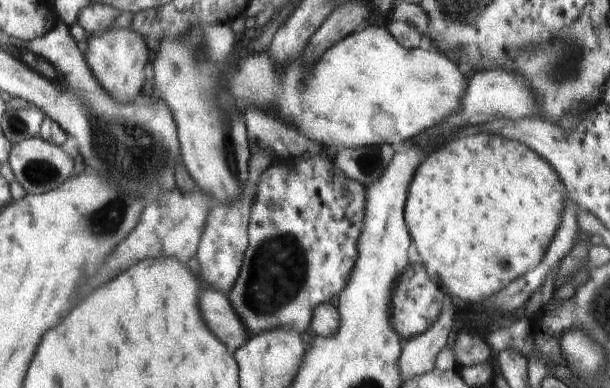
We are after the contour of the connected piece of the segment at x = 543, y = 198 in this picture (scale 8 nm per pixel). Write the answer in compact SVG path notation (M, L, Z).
M464 132L440 144L440 146L436 146L431 152L428 152L427 158L415 172L415 176L411 180L410 194L407 196L406 221L408 228L410 228L412 240L415 242L414 246L422 258L424 268L427 269L431 279L441 287L446 288L449 294L456 296L456 298L464 298L466 302L480 302L480 300L502 291L520 276L524 276L528 271L533 271L538 267L546 258L548 247L550 247L555 235L558 234L558 226L563 222L563 210L568 204L562 178L558 178L558 174L552 170L552 166L546 162L546 159L542 160L539 153L520 141L508 137L502 138L501 134L494 135L494 138L491 136L486 154L472 154L466 148L466 140L464 140L466 134Z

